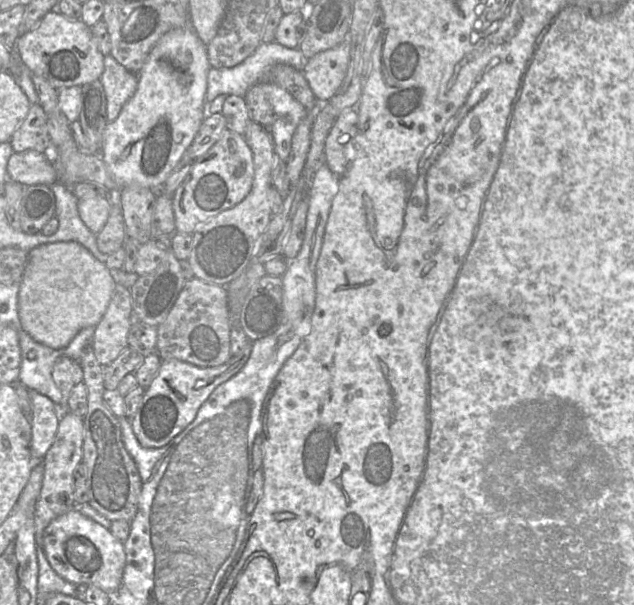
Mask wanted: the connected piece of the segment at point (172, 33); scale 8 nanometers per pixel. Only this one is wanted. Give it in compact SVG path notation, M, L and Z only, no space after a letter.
M186 26L169 30L152 48L138 73L135 93L125 103L118 117L106 126L103 134L100 158L121 189L129 186L159 189L192 144L205 119L207 75L212 68L206 46L195 31Z

